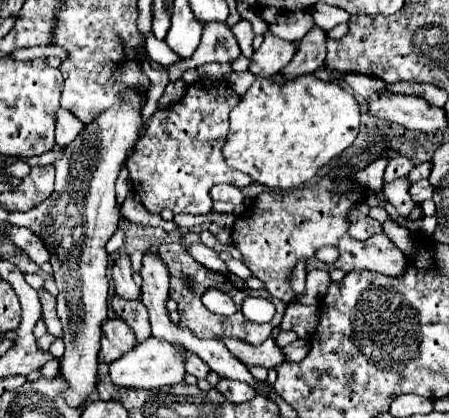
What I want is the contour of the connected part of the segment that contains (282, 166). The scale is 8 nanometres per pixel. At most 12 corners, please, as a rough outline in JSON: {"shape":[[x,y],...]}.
{"shape":[[255,79],[223,157],[301,189],[359,133],[337,83]]}

